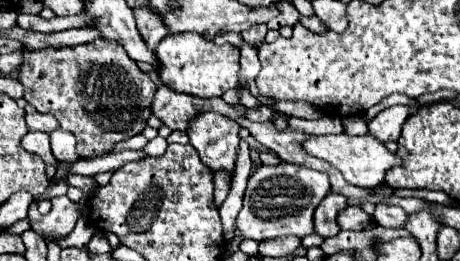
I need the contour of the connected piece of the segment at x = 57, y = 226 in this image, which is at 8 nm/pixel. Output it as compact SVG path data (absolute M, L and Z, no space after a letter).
M66 195L52 199L52 211L48 215L39 213L38 204L35 201L28 210L31 229L52 243L66 237L74 229L78 217L80 217L80 211L76 203L72 203Z

